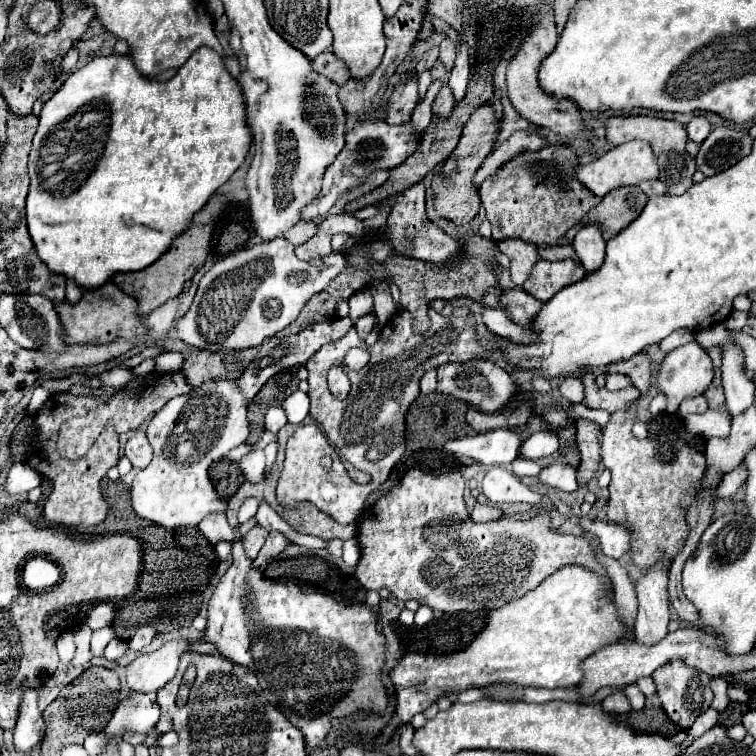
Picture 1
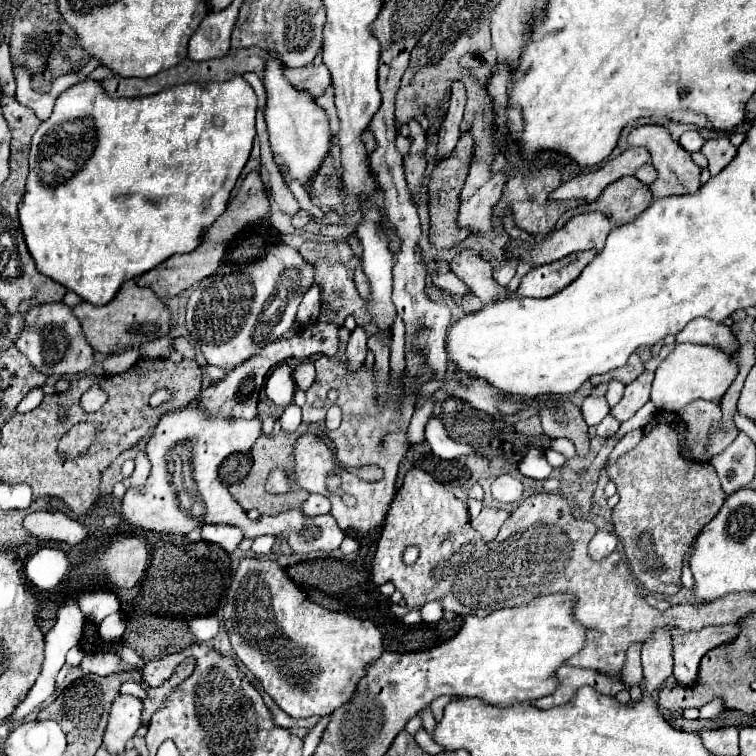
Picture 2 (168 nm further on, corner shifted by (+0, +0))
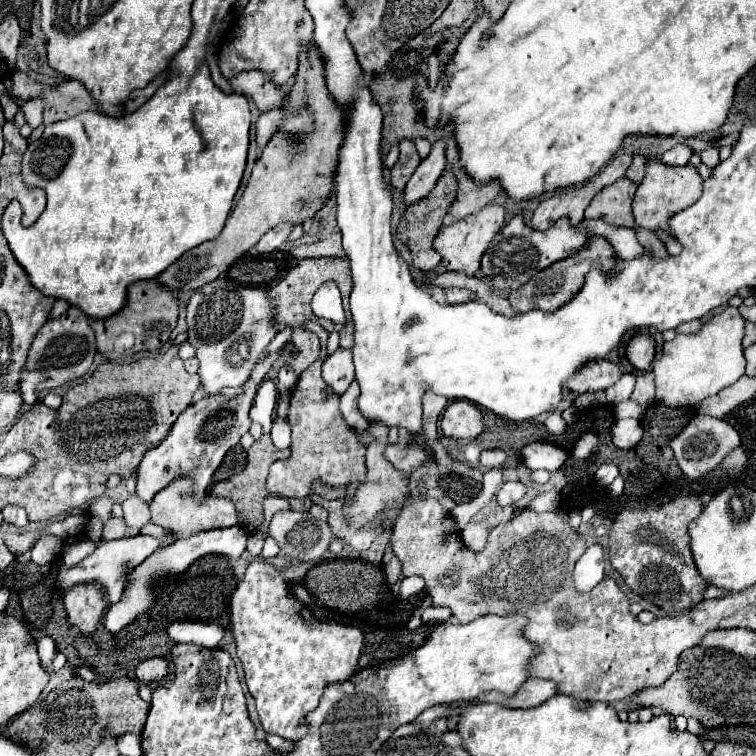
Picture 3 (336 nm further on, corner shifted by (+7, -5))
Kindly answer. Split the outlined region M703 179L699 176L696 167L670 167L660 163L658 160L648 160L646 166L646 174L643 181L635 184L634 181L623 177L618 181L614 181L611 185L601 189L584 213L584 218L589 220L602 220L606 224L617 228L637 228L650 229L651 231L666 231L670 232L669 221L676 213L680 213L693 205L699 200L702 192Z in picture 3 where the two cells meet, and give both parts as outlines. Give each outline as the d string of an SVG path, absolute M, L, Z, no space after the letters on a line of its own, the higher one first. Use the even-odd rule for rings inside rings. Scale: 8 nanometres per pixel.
M648 160L646 174L638 189L632 204L635 212L635 228L650 229L651 231L670 232L669 221L676 213L680 213L699 200L702 192L703 179L696 167L670 167L658 160Z
M623 177L601 189L584 213L589 220L602 220L617 228L635 228L635 212L632 204L638 184Z

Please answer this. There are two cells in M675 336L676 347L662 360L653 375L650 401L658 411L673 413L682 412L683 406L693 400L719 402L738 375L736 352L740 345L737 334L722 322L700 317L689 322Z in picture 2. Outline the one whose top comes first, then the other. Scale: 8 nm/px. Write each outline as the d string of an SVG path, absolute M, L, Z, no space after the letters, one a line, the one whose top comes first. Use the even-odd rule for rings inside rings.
M706 317L696 318L689 322L679 334L675 335L676 343L701 344L736 354L740 348L737 334L722 322L715 322Z
M676 343L675 346L655 370L650 401L658 411L673 413L682 412L683 406L693 400L719 402L738 375L736 354L701 344Z

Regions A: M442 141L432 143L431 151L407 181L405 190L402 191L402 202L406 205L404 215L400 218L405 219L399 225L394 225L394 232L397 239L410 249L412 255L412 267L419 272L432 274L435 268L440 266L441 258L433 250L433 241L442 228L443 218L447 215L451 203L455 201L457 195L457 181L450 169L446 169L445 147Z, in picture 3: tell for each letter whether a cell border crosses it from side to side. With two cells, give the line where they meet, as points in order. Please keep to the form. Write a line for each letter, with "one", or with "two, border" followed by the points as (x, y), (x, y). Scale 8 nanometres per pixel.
A: two, border (446, 169), (423, 198), (407, 206)

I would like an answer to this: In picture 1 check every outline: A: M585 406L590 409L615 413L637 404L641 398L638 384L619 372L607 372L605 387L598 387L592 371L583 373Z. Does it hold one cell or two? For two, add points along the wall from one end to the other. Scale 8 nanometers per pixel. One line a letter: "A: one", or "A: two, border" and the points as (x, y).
A: two, border (634, 383), (618, 390), (609, 390), (605, 386)

